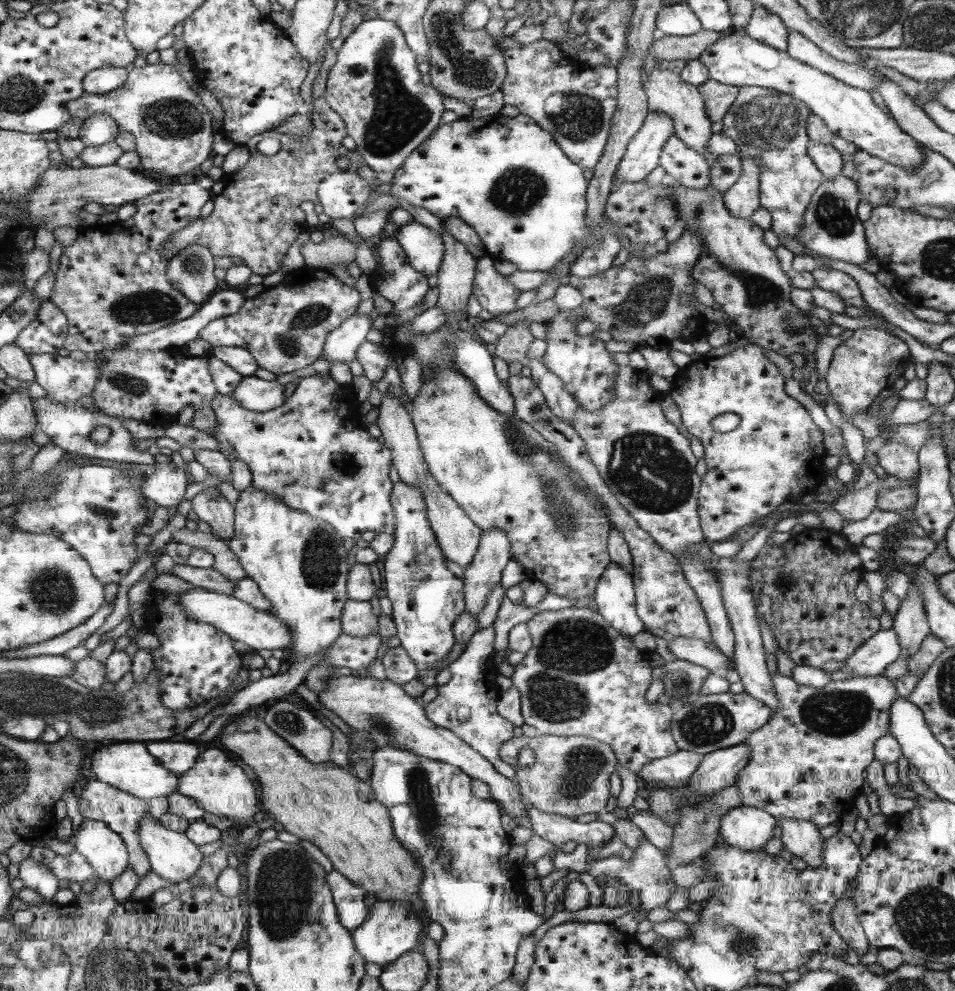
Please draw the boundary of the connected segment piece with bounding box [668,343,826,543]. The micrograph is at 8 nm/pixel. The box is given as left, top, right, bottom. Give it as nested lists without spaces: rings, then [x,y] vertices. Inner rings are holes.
[[[748,343],[745,346],[735,348],[732,353],[722,358],[704,357],[702,360],[691,362],[684,367],[680,367],[678,374],[670,383],[671,389],[668,394],[681,411],[682,424],[686,426],[686,430],[688,430],[694,438],[700,440],[705,450],[706,457],[704,462],[707,464],[708,471],[706,471],[706,475],[704,475],[703,478],[703,488],[700,489],[698,509],[700,518],[702,519],[703,534],[706,536],[706,540],[709,543],[715,541],[724,542],[732,539],[732,536],[734,536],[736,531],[739,531],[746,525],[751,525],[754,521],[764,521],[767,514],[776,512],[776,508],[778,508],[780,504],[784,504],[786,500],[790,500],[790,498],[796,500],[796,496],[804,496],[804,492],[806,492],[808,488],[816,488],[816,486],[820,486],[822,482],[826,482],[824,479],[824,472],[826,472],[826,470],[822,468],[822,464],[825,464],[824,458],[826,458],[823,432],[816,426],[815,422],[812,422],[812,418],[808,416],[808,410],[806,410],[798,400],[786,394],[784,376],[778,372],[778,366],[776,366],[772,360],[768,360],[768,356],[764,354],[764,350],[761,346]],[[725,412],[733,412],[740,416],[740,424],[730,432],[718,432],[717,430],[714,430],[712,420]]]

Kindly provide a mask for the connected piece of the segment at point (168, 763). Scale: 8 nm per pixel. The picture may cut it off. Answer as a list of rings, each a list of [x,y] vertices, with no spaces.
[[[193,741],[150,742],[145,746],[165,767],[181,775],[190,770],[199,760],[200,748]]]

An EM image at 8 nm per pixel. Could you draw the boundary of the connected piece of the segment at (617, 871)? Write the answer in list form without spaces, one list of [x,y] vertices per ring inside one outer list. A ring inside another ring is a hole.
[[[646,838],[640,841],[641,845],[633,854],[630,854],[627,861],[612,855],[599,861],[592,861],[587,864],[586,872],[595,878],[599,875],[612,876],[619,880],[624,880],[626,885],[634,890],[638,890],[641,900],[641,908],[644,909],[646,916],[653,908],[658,906],[666,906],[666,902],[672,894],[672,888],[676,886],[674,877],[672,876],[671,865],[667,858],[662,854],[659,848],[656,848]]]

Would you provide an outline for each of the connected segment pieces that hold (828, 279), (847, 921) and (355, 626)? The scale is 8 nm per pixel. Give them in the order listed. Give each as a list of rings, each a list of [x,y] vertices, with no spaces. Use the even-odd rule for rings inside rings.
[[[814,269],[812,272],[816,286],[830,292],[837,292],[846,305],[854,305],[862,309],[871,309],[863,298],[862,291],[852,275],[836,269]]]
[[[852,894],[838,902],[832,912],[831,921],[834,922],[834,927],[839,931],[839,934],[848,941],[848,944],[861,958],[868,952],[870,944],[857,916],[857,906]]]
[[[348,598],[341,615],[341,628],[347,636],[364,639],[379,633],[379,617],[374,614],[369,602]]]

